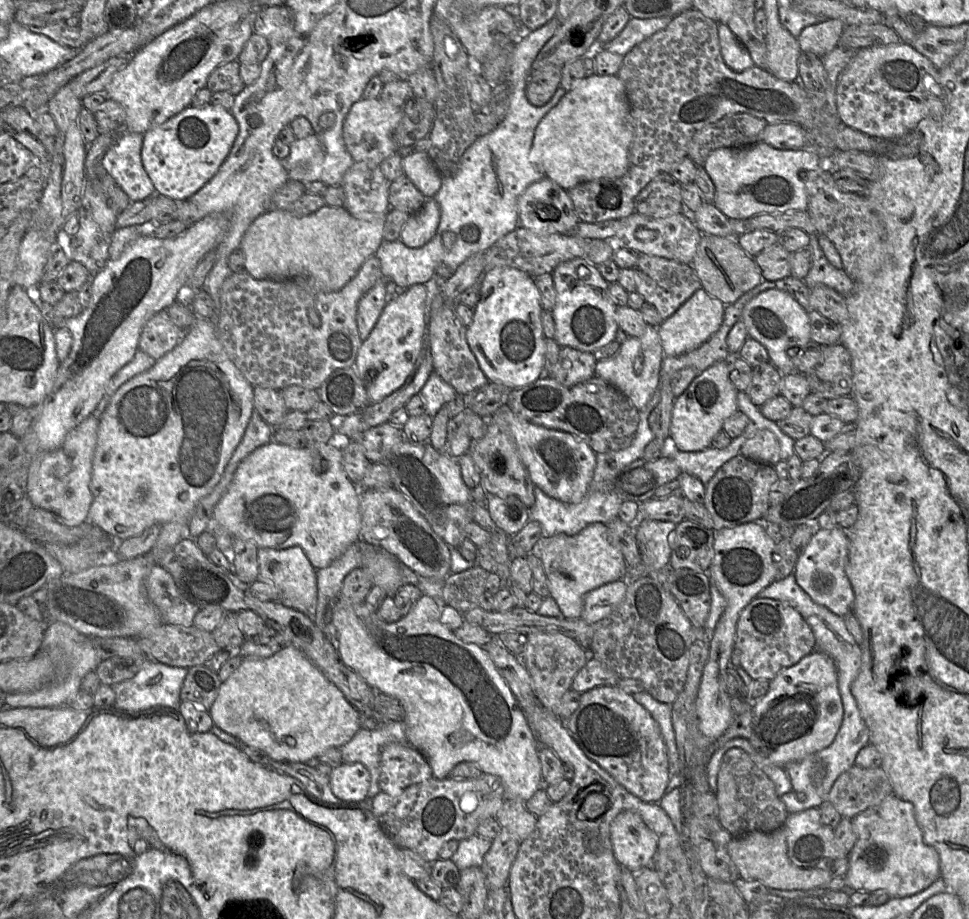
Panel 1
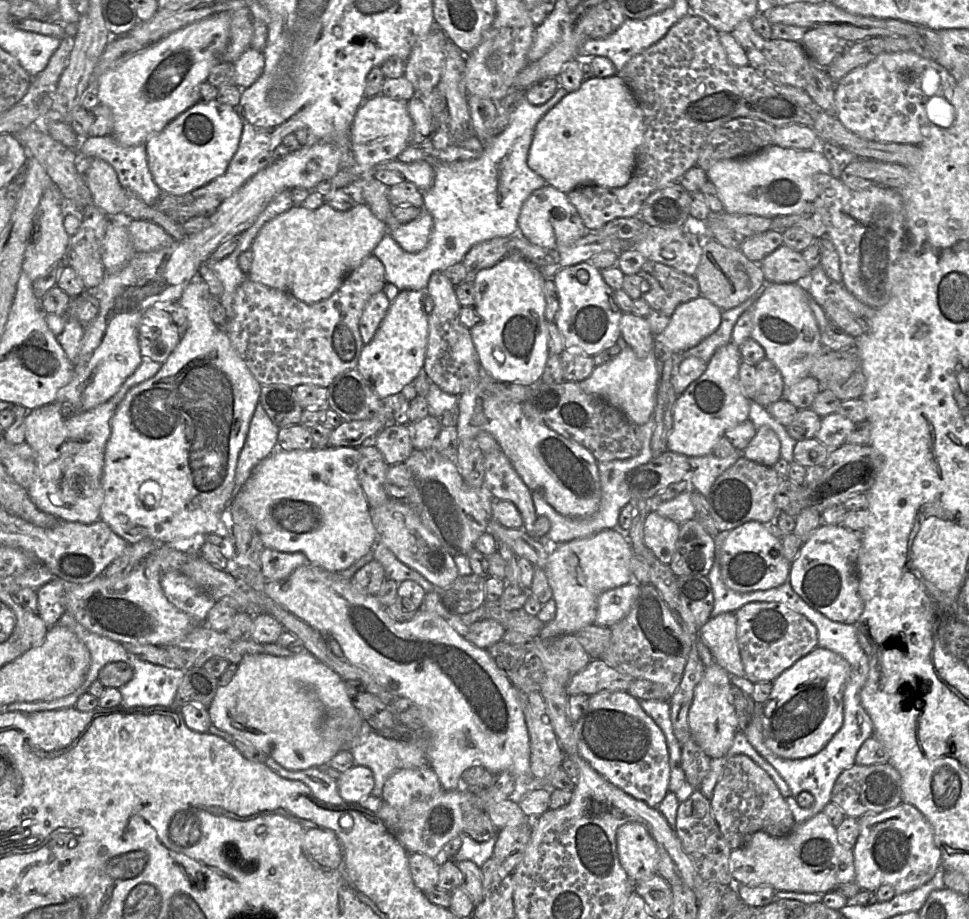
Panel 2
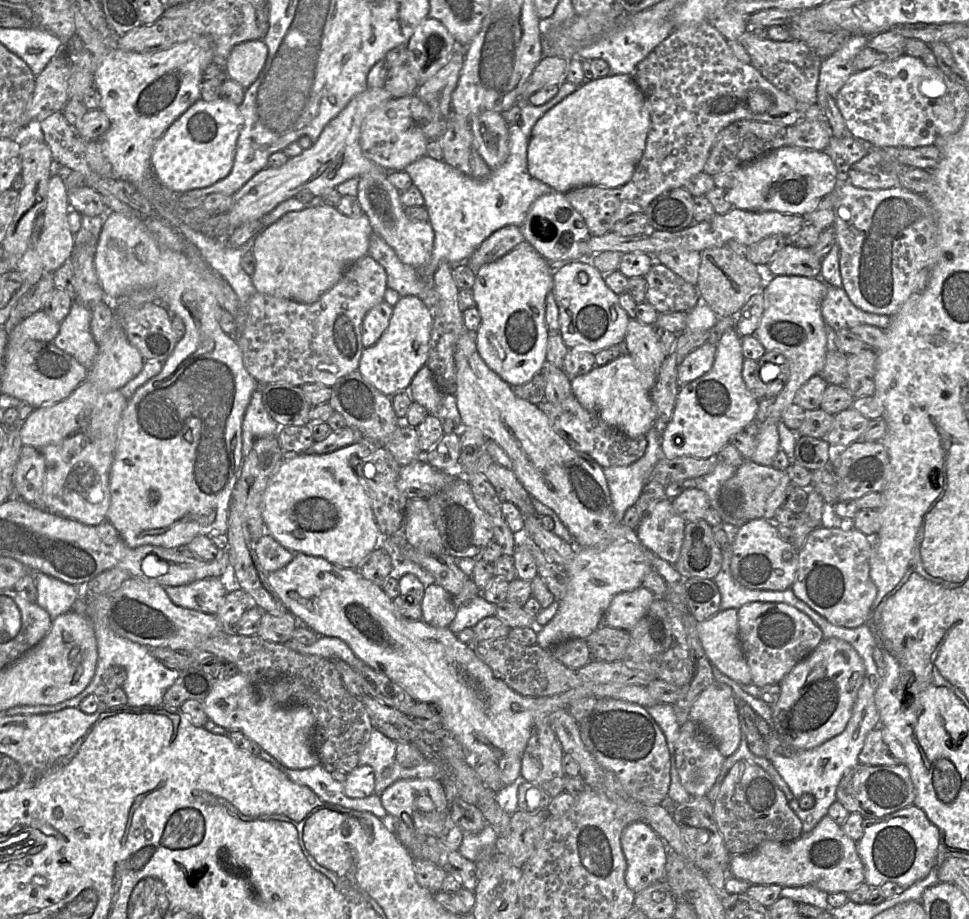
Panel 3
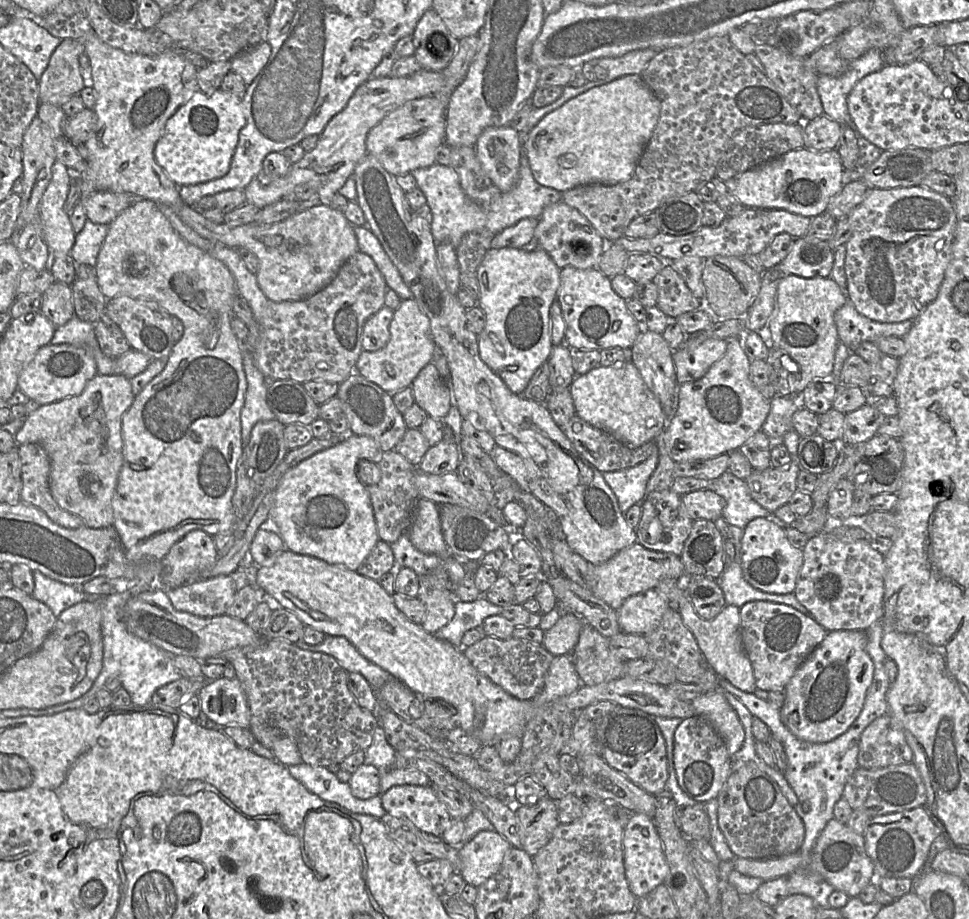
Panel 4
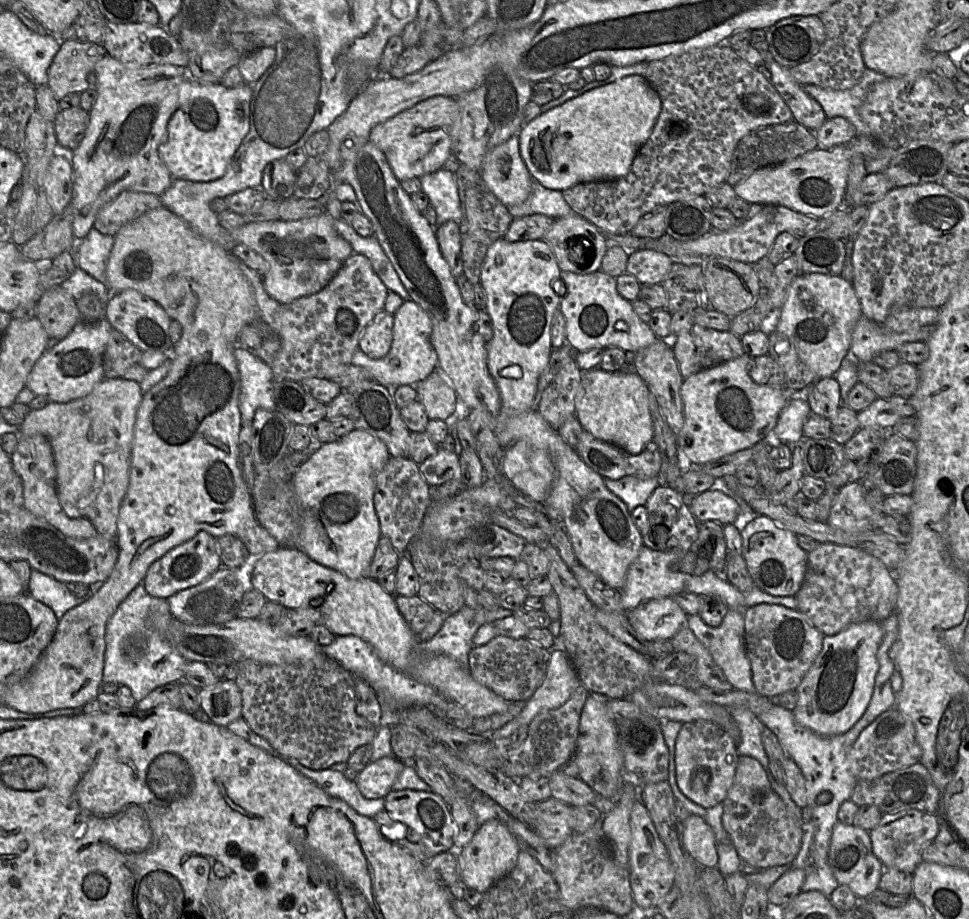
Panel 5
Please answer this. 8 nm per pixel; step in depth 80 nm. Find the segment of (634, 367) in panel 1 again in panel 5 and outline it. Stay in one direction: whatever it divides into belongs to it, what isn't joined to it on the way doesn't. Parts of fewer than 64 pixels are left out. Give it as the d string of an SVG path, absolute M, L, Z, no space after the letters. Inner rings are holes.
M597 367L582 372L575 415L582 428L594 437L612 443L630 454L638 454L654 438L649 397L646 383L634 370L623 368L606 371Z

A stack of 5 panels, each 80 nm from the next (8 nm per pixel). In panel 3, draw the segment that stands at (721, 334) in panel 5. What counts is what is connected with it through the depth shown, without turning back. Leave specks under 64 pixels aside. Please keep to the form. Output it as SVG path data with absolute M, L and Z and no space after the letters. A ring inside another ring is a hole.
M704 343L684 358L677 371L679 388L710 371L714 363L716 349L717 344Z

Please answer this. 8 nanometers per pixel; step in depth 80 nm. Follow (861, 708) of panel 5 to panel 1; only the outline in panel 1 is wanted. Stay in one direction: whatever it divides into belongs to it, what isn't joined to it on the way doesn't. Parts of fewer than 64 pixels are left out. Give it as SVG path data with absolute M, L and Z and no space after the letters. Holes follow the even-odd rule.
M814 650L796 664L779 671L769 681L767 693L753 701L752 731L748 741L761 756L784 767L828 747L842 720L843 705L835 661L825 652Z

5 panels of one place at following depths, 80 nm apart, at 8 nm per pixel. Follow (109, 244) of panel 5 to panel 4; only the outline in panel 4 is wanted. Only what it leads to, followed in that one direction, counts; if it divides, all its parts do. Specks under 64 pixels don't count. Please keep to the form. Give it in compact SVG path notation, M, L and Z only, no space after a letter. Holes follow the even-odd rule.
M86 220L83 229L76 234L70 256L76 265L95 268L98 253L108 232L108 225Z

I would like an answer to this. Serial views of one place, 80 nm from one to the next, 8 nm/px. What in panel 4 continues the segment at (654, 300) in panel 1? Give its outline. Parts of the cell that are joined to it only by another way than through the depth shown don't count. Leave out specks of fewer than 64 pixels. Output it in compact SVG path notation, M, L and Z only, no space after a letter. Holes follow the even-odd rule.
M665 265L654 277L653 283L658 289L656 306L668 317L677 317L702 307L702 301L693 295L671 265Z

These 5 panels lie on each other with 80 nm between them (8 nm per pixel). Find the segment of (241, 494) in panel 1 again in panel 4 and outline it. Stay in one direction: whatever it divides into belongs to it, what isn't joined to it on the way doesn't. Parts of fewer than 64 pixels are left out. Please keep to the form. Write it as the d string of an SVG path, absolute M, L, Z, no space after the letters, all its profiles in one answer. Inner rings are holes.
M346 434L334 446L302 460L280 479L269 513L269 523L265 527L272 526L291 551L331 564L343 564L356 571L380 539L370 495L366 485L359 480L357 466L362 459L378 463L382 454L380 446L371 437Z

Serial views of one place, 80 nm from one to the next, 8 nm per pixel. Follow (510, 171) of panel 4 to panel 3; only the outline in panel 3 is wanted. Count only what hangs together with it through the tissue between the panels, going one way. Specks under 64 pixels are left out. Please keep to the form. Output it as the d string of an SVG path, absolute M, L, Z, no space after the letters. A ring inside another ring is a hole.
M482 111L472 118L471 130L479 154L493 170L509 155L509 130L500 113Z

